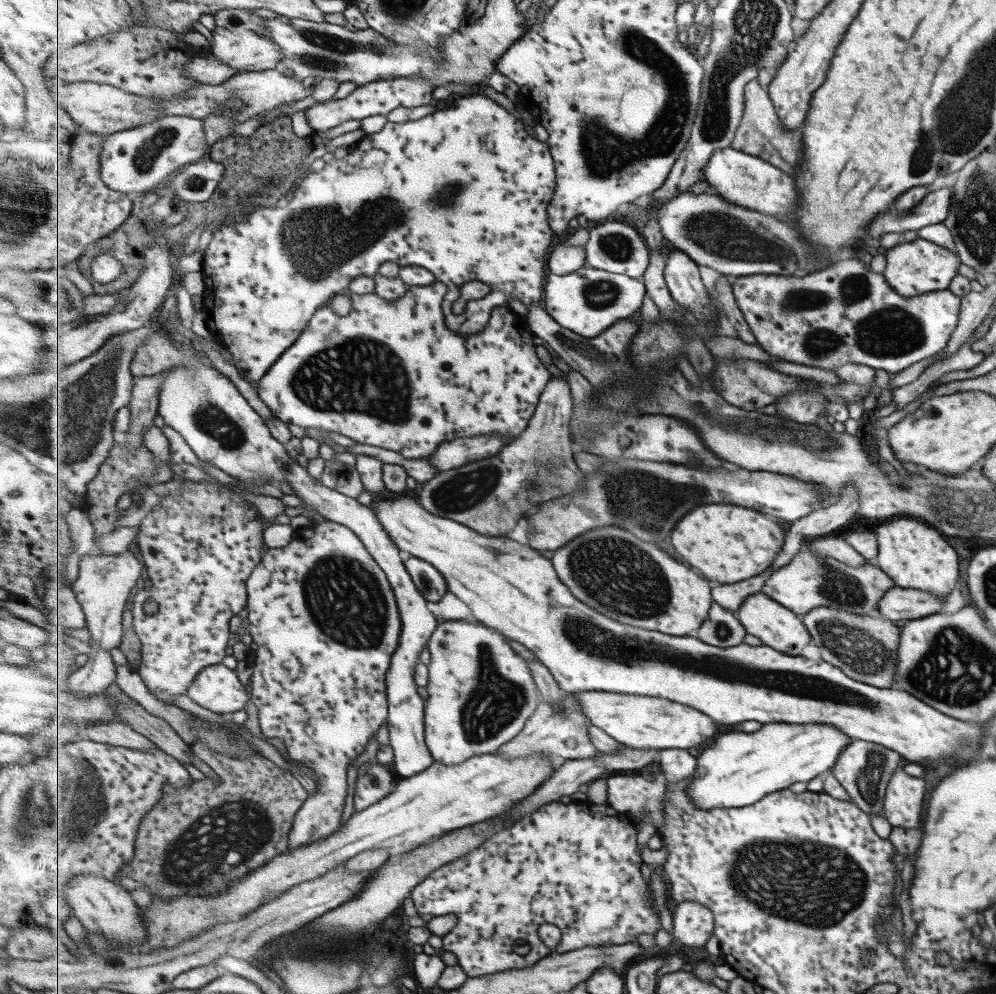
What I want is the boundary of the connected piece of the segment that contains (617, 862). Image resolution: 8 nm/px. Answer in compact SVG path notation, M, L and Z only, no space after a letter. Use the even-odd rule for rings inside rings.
M585 800L565 805L556 801L495 833L467 856L443 865L423 879L411 897L423 917L455 914L459 918L453 930L442 937L443 950L456 955L458 964L469 977L531 968L553 953L602 947L607 942L615 945L637 943L641 934L652 935L662 928L662 920L651 908L649 886L641 874L643 860L638 832L628 813L607 803L597 805ZM543 924L554 924L560 928L561 940L554 949L547 947L539 936L539 926ZM519 940L530 945L528 954L515 952L515 944Z

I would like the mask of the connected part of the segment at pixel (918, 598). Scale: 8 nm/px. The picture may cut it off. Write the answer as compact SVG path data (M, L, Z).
M893 587L879 598L878 612L882 618L892 622L917 620L941 608L946 597L933 597L927 592Z

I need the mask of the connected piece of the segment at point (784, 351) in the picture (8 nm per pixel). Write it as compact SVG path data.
M850 257L848 259L842 259L827 265L827 267L821 268L814 273L811 273L805 277L788 277L776 274L752 274L752 275L740 275L739 277L732 278L732 285L734 293L739 303L739 308L744 312L746 322L753 331L756 338L755 344L759 344L765 351L771 353L775 358L779 357L781 360L794 362L797 364L805 364L807 366L815 366L815 368L822 368L825 370L833 370L839 368L839 365L845 365L847 363L864 364L871 368L880 368L885 370L889 374L894 374L927 358L927 356L933 356L939 350L945 348L951 333L957 325L957 318L959 316L959 296L951 294L949 290L933 290L933 292L927 292L925 294L919 294L919 296L913 296L913 298L903 298L899 294L895 294L895 290L885 282L883 274L871 272L869 265L859 259Z

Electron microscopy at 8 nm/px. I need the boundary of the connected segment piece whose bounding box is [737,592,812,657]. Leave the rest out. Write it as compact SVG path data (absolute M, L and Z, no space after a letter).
M763 592L749 596L737 611L737 617L745 625L748 634L757 636L765 645L771 646L775 650L783 651L785 654L799 657L811 642L810 630L807 628L806 623L803 622L802 617Z

